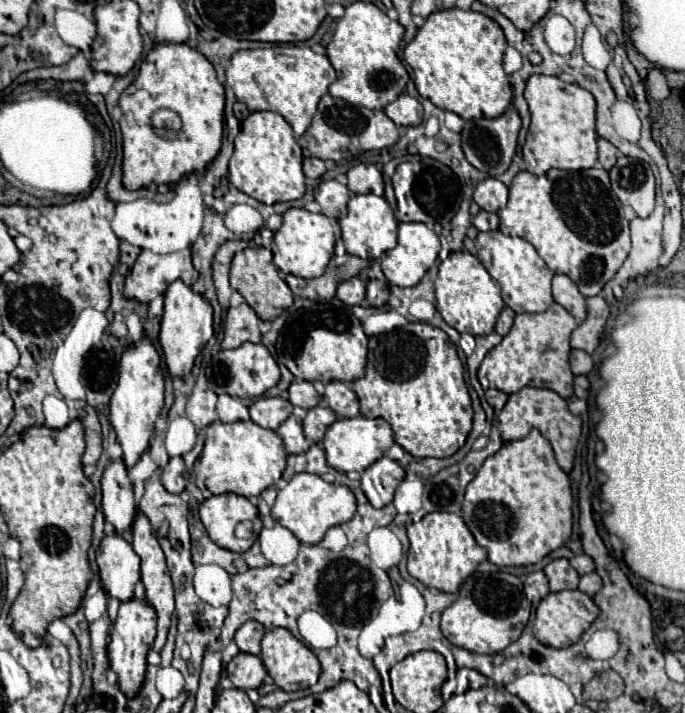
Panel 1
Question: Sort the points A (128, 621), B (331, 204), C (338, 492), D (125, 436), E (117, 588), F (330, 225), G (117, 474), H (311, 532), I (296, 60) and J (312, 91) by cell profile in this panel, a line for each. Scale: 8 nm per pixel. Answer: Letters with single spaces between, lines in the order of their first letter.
A
B
C H
D
E
F
G
I J

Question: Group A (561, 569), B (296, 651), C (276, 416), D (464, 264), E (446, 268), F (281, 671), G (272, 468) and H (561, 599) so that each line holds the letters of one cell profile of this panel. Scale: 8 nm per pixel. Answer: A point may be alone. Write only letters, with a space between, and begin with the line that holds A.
A
B F
C
D E
G
H

